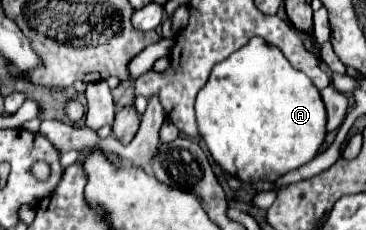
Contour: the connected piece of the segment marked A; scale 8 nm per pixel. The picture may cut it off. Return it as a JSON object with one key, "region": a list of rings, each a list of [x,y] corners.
{"region":[[[252,38],[228,60],[216,64],[206,86],[196,96],[196,122],[214,162],[242,182],[274,182],[290,170],[310,162],[326,136],[326,108],[314,84],[292,68],[286,56],[260,38]]]}

